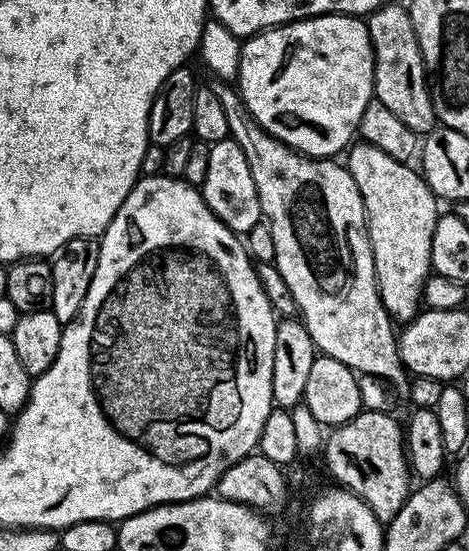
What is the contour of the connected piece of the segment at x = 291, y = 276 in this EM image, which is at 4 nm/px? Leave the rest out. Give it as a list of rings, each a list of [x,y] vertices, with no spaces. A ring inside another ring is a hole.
[[[215,80],[212,88],[216,99],[224,103],[229,140],[237,143],[240,151],[244,151],[244,159],[248,159],[248,171],[252,171],[252,183],[256,183],[262,216],[269,224],[272,244],[276,247],[272,264],[280,271],[284,283],[288,283],[288,291],[292,291],[292,299],[296,299],[300,320],[315,350],[332,359],[340,359],[340,363],[353,369],[355,374],[380,375],[398,392],[399,398],[409,398],[411,378],[402,364],[402,356],[398,354],[395,322],[378,294],[370,231],[366,227],[366,208],[350,170],[334,159],[305,157],[268,135],[268,131],[256,123],[233,84]]]

